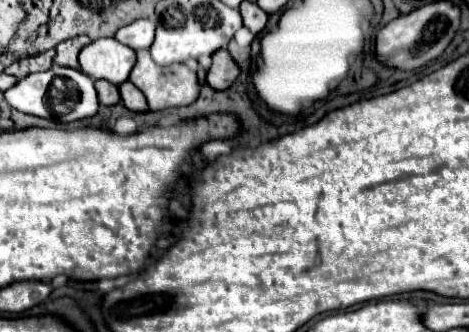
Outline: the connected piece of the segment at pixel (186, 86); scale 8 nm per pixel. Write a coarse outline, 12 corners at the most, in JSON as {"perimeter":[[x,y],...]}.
{"perimeter":[[137,51],[129,81],[151,111],[189,105],[199,97],[195,71],[159,67]]}

